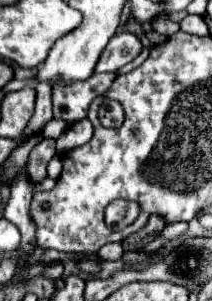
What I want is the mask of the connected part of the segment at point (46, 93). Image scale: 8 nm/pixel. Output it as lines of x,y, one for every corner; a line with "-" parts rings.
38,82
34,90
36,90
36,110
22,138
30,136
32,132
38,132
46,122
52,120
52,86

